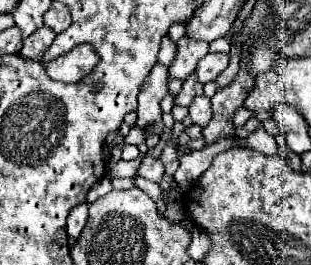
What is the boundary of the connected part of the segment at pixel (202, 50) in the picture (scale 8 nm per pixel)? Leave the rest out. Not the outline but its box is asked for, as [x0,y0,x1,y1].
[169,37,209,79]

